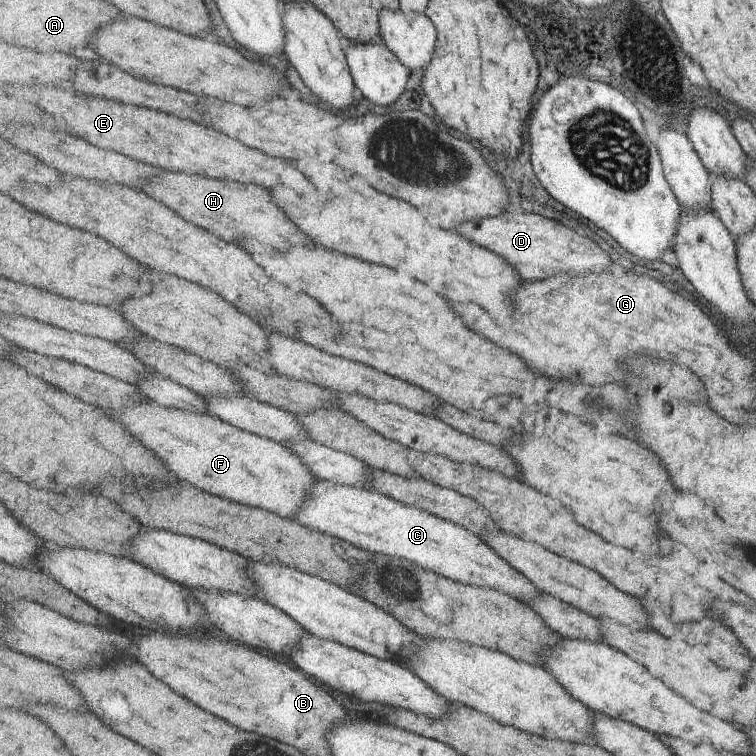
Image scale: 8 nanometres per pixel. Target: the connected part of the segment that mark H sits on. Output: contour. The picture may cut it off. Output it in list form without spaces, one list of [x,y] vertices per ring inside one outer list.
[[[161,172],[151,182],[143,184],[139,190],[147,192],[157,202],[163,202],[167,208],[175,208],[179,216],[199,224],[201,228],[209,228],[217,236],[225,236],[225,240],[237,234],[249,234],[261,240],[263,244],[271,244],[275,250],[289,250],[293,246],[313,244],[309,236],[305,236],[287,216],[285,212],[273,204],[269,194],[255,184],[239,184],[229,180],[215,180],[207,176],[183,174],[183,172]]]

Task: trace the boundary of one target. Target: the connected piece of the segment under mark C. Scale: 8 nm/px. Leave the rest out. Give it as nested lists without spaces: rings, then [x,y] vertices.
[[[320,480],[312,488],[303,512],[299,512],[293,520],[313,532],[353,544],[359,550],[411,560],[436,576],[443,575],[468,585],[500,590],[524,603],[535,600],[542,593],[525,574],[503,560],[503,556],[499,556],[482,536],[379,491]]]

